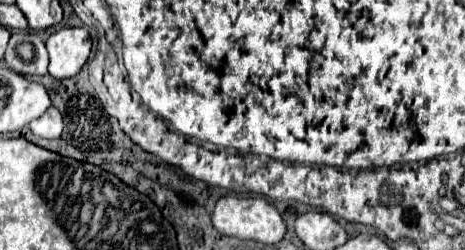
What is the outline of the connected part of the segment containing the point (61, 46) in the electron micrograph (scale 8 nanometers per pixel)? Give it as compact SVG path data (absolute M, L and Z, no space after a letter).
M61 28L47 38L49 74L53 78L75 76L91 54L91 36L87 28Z

